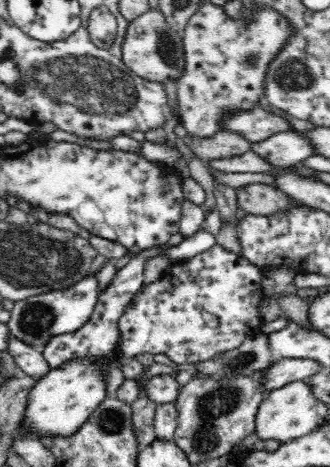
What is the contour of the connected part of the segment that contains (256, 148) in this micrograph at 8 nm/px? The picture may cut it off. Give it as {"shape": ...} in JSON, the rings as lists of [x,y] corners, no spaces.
{"shape":[[[290,131],[276,133],[265,141],[252,143],[250,150],[274,169],[289,169],[314,155],[308,140]]]}

